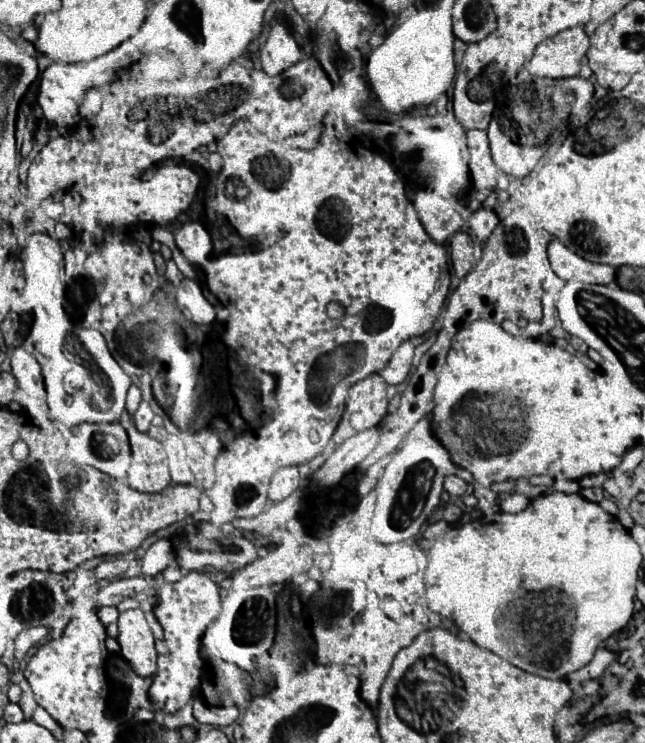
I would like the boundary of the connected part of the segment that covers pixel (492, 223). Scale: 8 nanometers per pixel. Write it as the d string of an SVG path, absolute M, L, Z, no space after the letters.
M478 208L478 210L472 212L472 216L468 218L470 230L472 230L482 242L492 234L492 230L498 226L498 222L500 222L498 214L492 212L492 210L486 210L486 208Z

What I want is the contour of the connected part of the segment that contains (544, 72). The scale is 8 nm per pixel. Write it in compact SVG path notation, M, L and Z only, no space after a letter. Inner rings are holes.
M568 28L538 44L526 70L536 76L568 78L576 76L590 46L590 36L584 28Z

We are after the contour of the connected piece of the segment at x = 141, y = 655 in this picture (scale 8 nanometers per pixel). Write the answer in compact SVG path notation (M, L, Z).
M126 610L118 618L118 642L120 655L128 660L142 676L152 676L156 672L158 652L154 646L154 636L144 618L142 610Z

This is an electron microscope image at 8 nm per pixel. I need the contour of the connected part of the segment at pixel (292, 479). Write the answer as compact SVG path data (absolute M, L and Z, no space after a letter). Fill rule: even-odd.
M286 466L286 468L280 468L274 478L272 478L272 484L270 484L270 492L268 492L268 498L272 502L280 502L284 498L288 498L296 488L300 488L300 474L294 466Z

